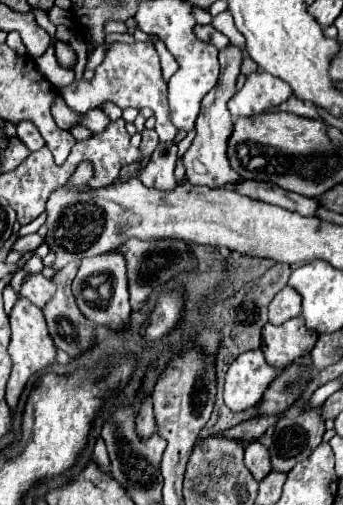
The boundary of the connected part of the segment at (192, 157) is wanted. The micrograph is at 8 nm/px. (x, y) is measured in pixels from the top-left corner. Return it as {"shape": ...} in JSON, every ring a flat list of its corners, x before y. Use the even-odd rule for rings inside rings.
{"shape":[[232,44,230,48,220,50,218,58,220,58,220,80,218,80,218,86,214,86,214,90,210,90,210,94,206,94,206,98,202,100,202,110,200,110,200,116,196,120,196,138,192,140,192,146,182,156,182,164,186,168,188,182,210,186,210,188,228,186,230,182,238,182,240,180,240,176,234,174,234,170,230,170,230,164,226,162,226,138,228,138,228,134,232,130,232,124,234,124,234,120,230,120,230,112,226,108,226,102,236,92,234,84,236,84,236,76,240,74,242,52,240,52,240,48,236,48],[196,166,204,166,204,172,196,170]]}

